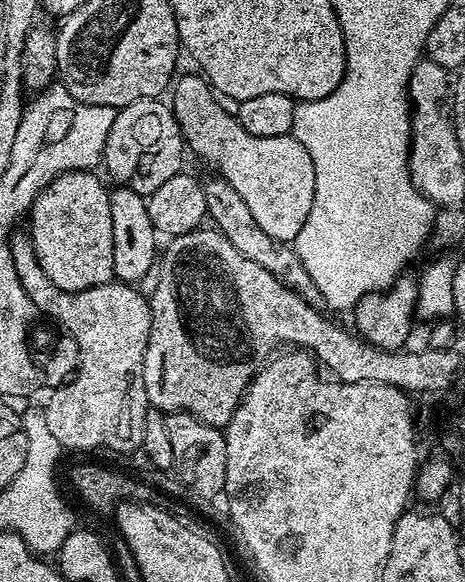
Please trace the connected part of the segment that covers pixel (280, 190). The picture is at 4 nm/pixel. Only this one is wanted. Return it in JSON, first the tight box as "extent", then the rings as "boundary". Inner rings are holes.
{"extent":[170,73,314,243],"boundary":[[[193,73],[178,78],[176,85],[170,90],[173,96],[170,105],[181,134],[191,130],[198,134],[201,142],[209,138],[216,145],[216,154],[220,157],[219,173],[234,184],[238,196],[246,200],[246,208],[250,208],[254,220],[258,220],[258,228],[277,243],[291,243],[298,232],[302,232],[302,224],[306,224],[306,216],[310,216],[310,204],[314,204],[314,160],[310,160],[310,152],[306,152],[306,148],[302,148],[300,141],[291,134],[250,136],[250,132],[240,127],[240,119],[235,115],[215,110],[208,101],[208,94],[205,94],[208,86],[200,85],[199,75]],[[189,90],[197,103],[188,112],[186,93]]]}

